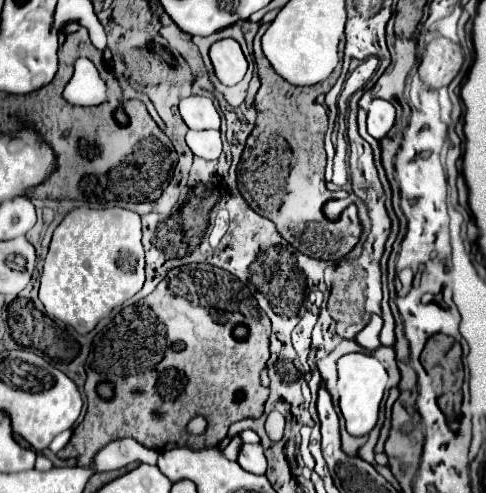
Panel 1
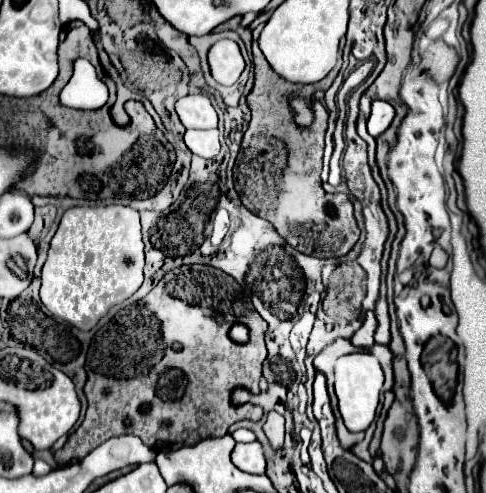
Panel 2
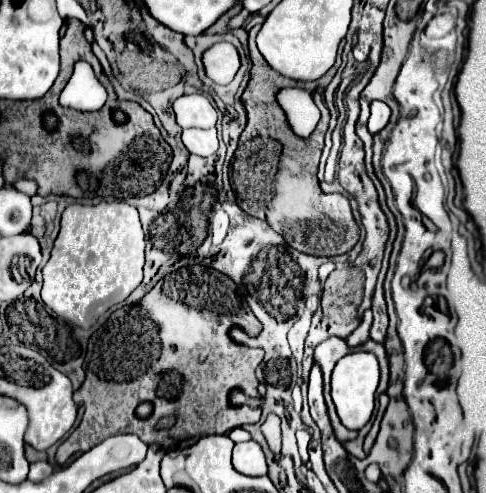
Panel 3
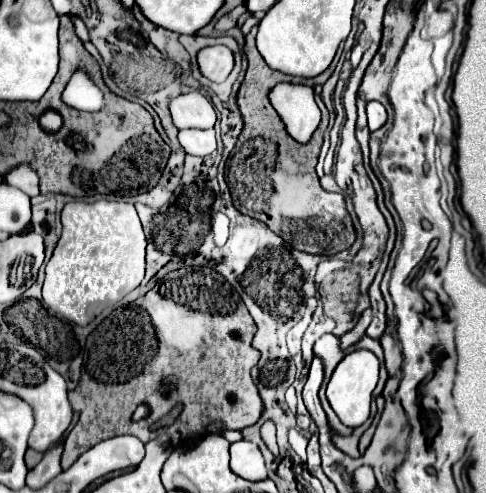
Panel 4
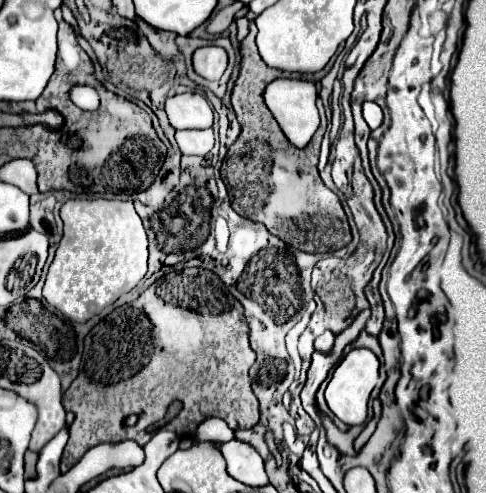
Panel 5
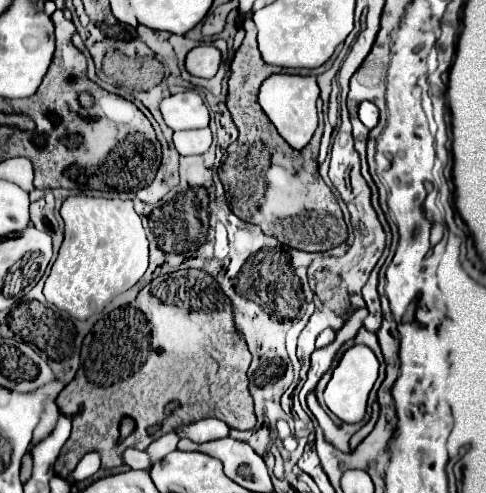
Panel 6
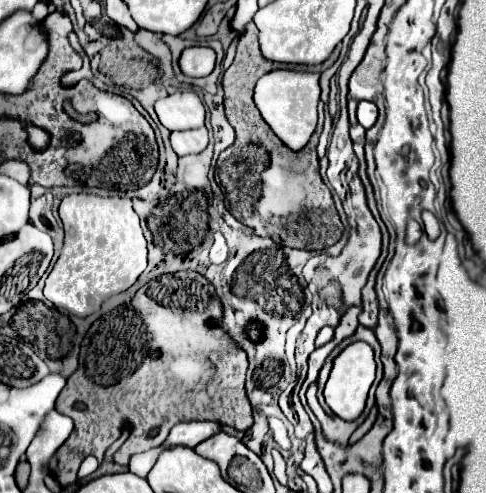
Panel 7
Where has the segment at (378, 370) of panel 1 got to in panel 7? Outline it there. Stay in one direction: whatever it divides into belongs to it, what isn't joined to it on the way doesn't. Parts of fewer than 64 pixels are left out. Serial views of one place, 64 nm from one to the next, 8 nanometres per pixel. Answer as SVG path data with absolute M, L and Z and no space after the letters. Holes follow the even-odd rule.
M352 342L348 344L334 360L332 360L332 370L330 370L330 378L326 382L324 388L324 400L328 404L328 408L340 416L342 420L356 420L366 404L366 396L368 390L374 382L376 376L376 362L374 362L374 352L372 346L366 342Z

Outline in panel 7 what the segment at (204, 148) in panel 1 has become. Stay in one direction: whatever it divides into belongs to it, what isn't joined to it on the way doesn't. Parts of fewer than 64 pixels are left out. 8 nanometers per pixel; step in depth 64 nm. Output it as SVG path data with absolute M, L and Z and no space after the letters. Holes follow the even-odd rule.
M196 128L196 130L184 130L184 132L172 132L170 134L172 150L178 156L186 154L198 154L208 146L208 130Z

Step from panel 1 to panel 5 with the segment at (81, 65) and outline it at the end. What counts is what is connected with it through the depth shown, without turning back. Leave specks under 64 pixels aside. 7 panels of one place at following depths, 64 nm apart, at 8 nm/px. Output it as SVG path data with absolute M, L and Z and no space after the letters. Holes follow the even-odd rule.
M76 86L76 88L72 88L70 98L82 110L96 110L100 106L98 92L94 88L88 88L88 86Z

